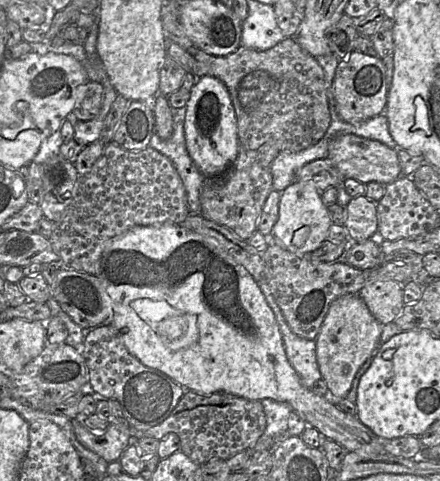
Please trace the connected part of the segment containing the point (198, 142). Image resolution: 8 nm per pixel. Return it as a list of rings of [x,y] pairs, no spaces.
[[[212,76],[198,79],[186,105],[184,132],[187,151],[205,178],[224,173],[235,162],[239,150],[237,118],[228,89],[222,81]]]

